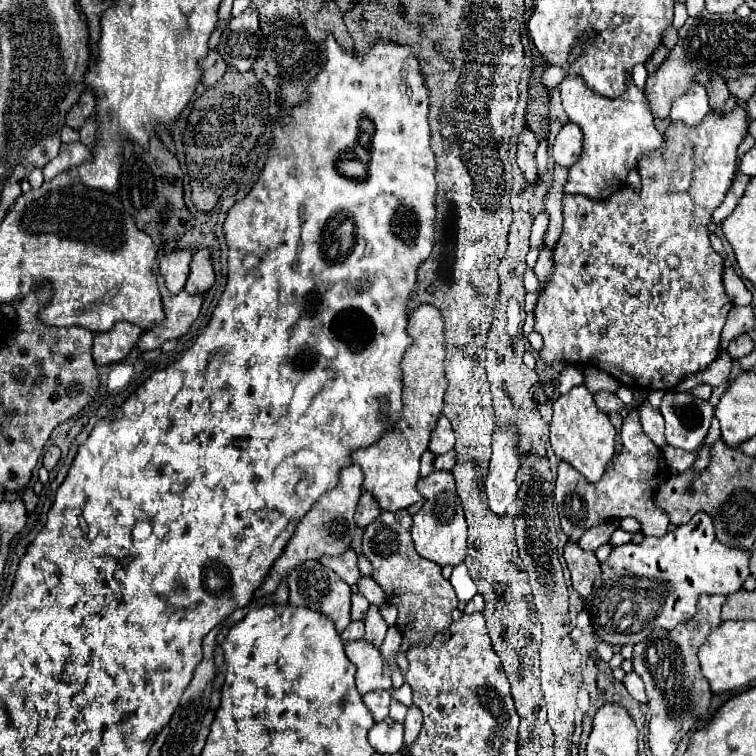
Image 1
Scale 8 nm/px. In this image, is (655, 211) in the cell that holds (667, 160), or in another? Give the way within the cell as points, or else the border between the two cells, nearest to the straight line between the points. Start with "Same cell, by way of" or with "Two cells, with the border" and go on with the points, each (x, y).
Same cell, by way of (661, 186)

